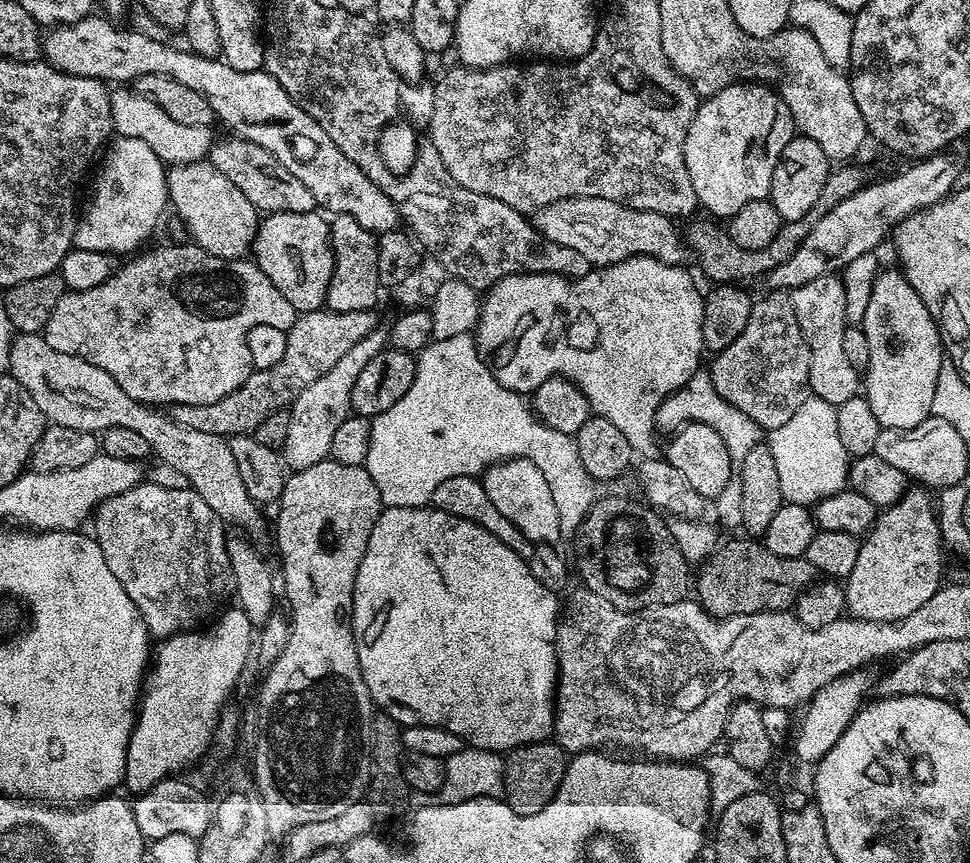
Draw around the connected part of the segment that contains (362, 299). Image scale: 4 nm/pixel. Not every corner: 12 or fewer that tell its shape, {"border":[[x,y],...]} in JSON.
{"border":[[350,214],[330,220],[336,265],[330,312],[375,309],[377,233]]}

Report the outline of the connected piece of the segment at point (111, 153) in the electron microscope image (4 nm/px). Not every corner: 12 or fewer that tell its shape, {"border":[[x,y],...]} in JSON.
{"border":[[142,138],[107,145],[76,222],[82,250],[132,254],[169,207]]}

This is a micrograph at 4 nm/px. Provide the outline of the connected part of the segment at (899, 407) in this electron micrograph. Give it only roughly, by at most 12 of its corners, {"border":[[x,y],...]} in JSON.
{"border":[[881,271],[862,321],[881,428],[932,415],[940,327],[903,271]]}

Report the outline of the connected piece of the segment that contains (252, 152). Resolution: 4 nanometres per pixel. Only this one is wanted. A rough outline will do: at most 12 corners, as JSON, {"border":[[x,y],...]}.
{"border":[[217,139],[207,163],[257,212],[306,214],[314,194],[248,140]]}

